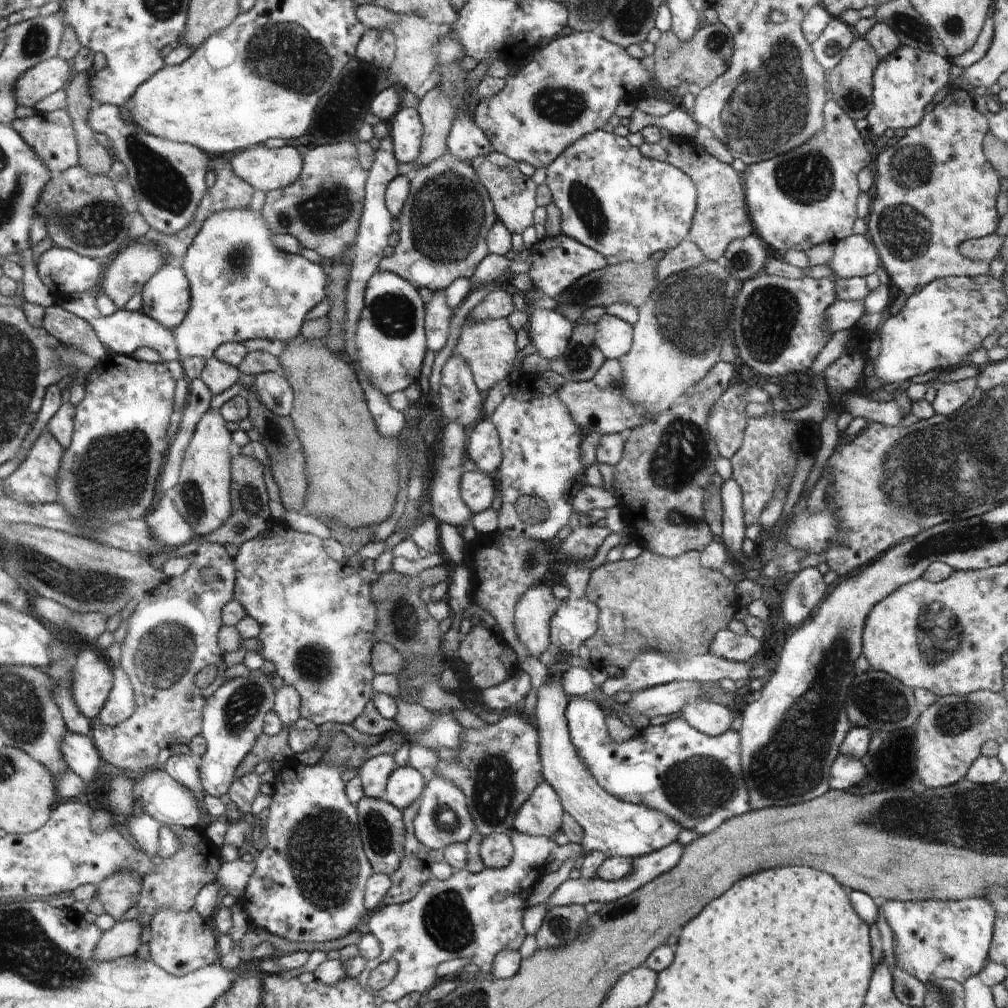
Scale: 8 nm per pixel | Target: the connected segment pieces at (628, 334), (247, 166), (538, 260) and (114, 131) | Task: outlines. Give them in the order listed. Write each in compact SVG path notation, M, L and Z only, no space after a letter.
M612 314L595 322L594 342L607 359L619 360L633 347L633 326Z
M257 145L238 152L231 159L242 180L265 193L296 182L304 166L303 156L290 145L277 149Z
M566 234L546 236L537 241L526 252L528 252L528 273L535 284L535 290L550 296L550 298L561 295L582 276L589 275L590 272L604 268L608 264L602 258L601 253L580 244L578 240L574 240Z
M100 103L90 112L89 121L97 133L109 137L116 159L127 167L135 190L134 201L151 228L170 236L186 230L194 222L202 200L209 192L206 176L210 172L211 155L193 144L172 142L150 134L127 116L125 108L118 105Z

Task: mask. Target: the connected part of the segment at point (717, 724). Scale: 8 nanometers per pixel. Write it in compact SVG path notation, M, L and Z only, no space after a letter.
M702 698L688 702L685 708L682 708L682 717L698 732L708 736L724 734L734 720L727 706Z

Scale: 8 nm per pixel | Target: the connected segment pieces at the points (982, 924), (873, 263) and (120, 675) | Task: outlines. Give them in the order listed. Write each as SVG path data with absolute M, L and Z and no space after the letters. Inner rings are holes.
M972 897L962 900L925 901L880 901L878 907L886 918L896 944L895 960L903 971L912 974L926 984L930 980L946 978L964 984L975 975L982 974L989 966L989 951L993 944L994 918L996 910L986 898Z
M867 235L847 236L834 244L830 268L833 278L863 278L876 272L881 260Z
M121 665L114 668L114 684L112 694L108 696L108 704L100 712L103 725L118 726L136 714L136 690L130 680L130 674Z

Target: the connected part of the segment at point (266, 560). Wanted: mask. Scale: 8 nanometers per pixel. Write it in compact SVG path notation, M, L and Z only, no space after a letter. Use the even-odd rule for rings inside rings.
M276 521L274 526L254 539L242 544L237 559L237 595L236 600L242 603L246 615L251 616L261 624L261 634L257 637L262 643L261 656L274 664L274 675L280 676L284 680L284 685L292 686L301 696L301 716L311 720L319 727L328 722L338 722L352 724L365 710L366 704L370 702L374 690L372 690L372 678L374 678L374 669L370 666L370 648L372 648L372 636L374 628L377 627L377 605L374 604L373 596L370 596L370 588L366 580L360 576L360 568L354 569L346 564L346 560L334 560L326 554L322 548L322 539L316 535L298 532L289 527L283 521Z

